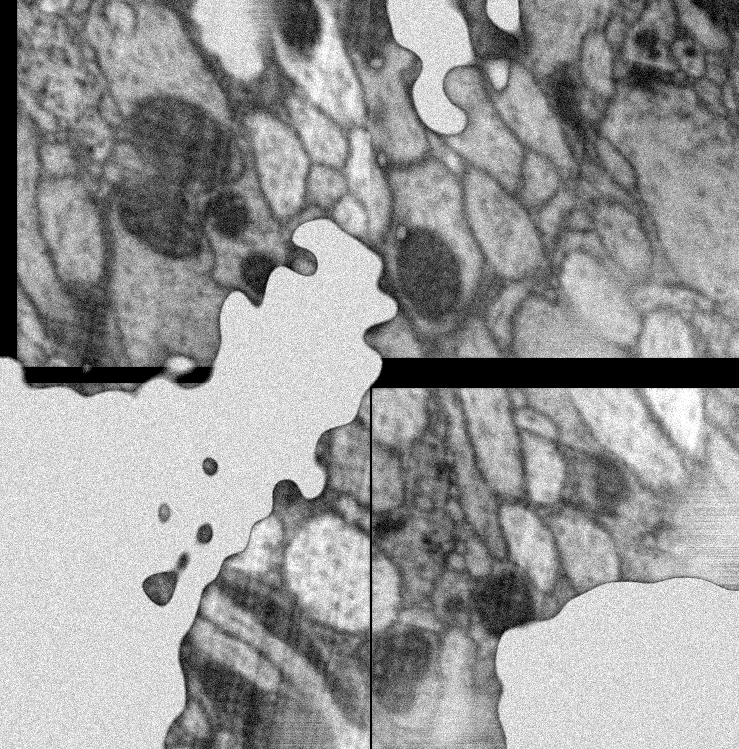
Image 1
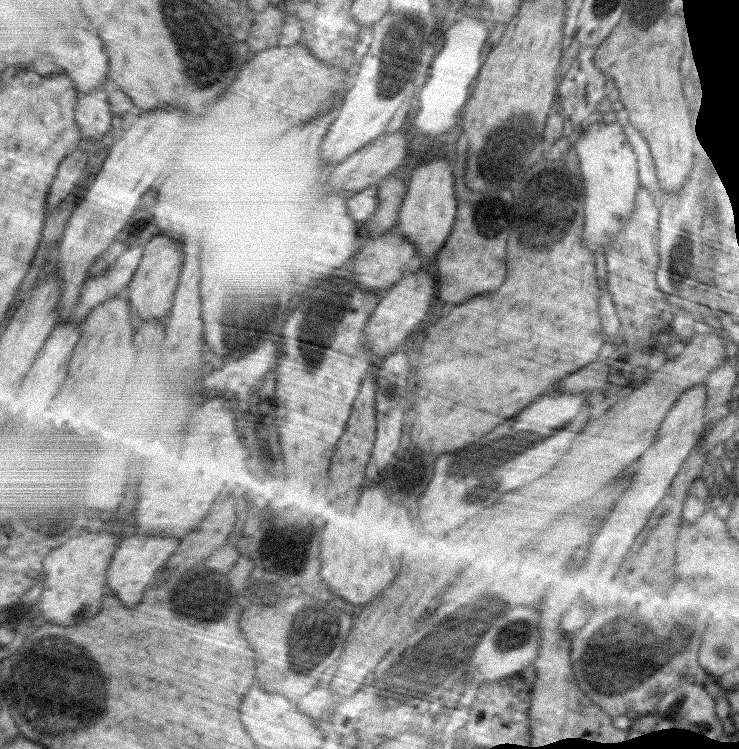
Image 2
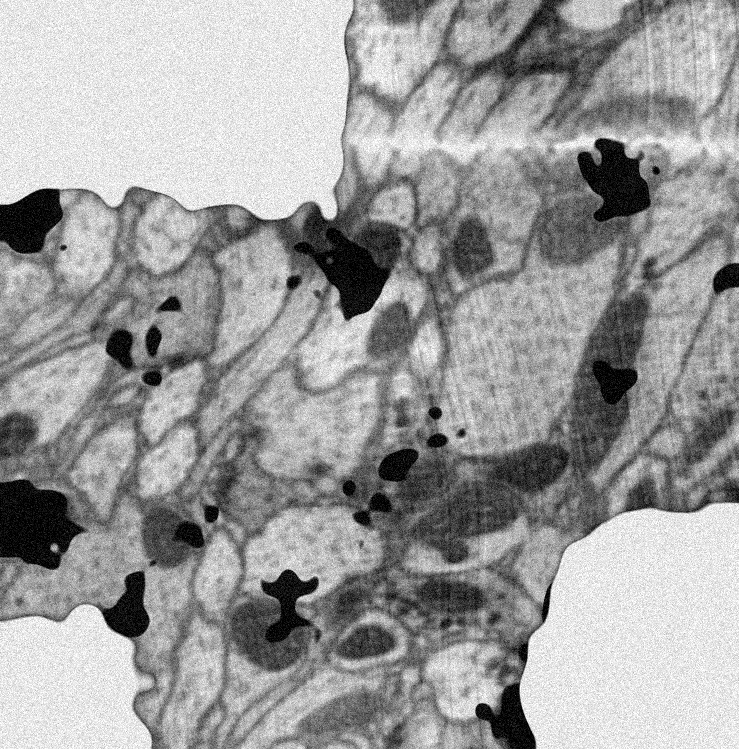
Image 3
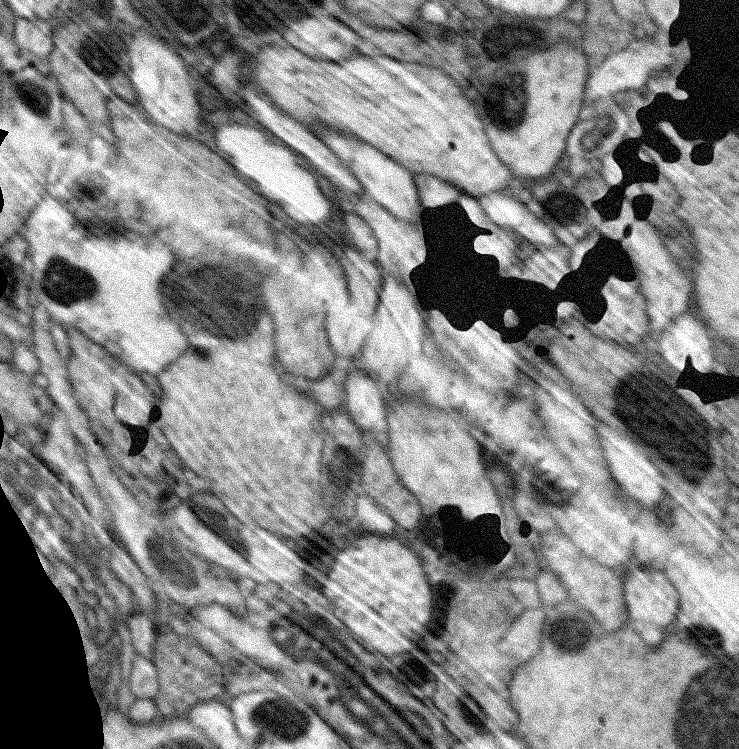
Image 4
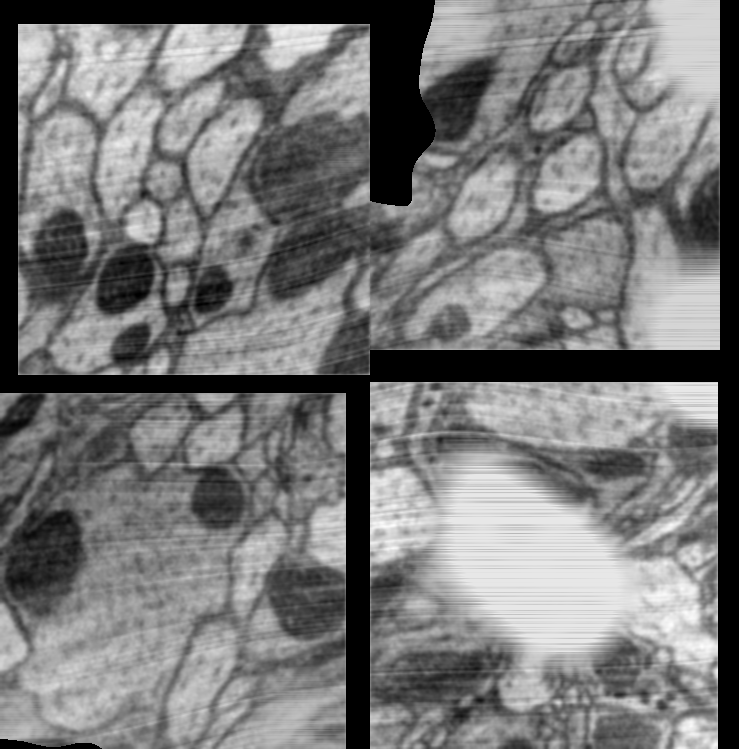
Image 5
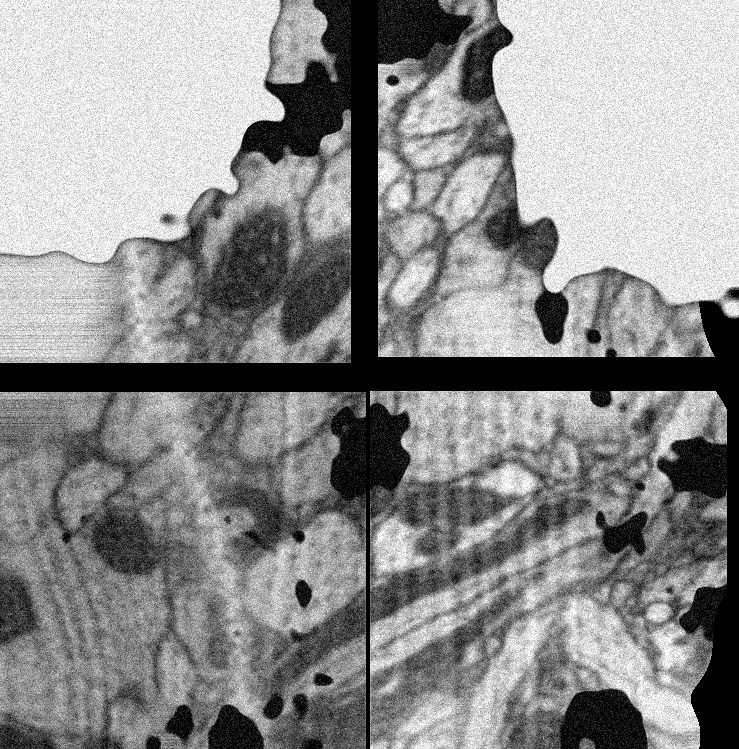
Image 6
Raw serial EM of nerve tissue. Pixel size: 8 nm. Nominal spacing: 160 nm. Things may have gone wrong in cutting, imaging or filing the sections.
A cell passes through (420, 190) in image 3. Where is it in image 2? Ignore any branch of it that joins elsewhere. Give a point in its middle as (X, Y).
(388, 256)

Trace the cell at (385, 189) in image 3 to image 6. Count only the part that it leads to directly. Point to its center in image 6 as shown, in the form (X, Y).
(398, 197)

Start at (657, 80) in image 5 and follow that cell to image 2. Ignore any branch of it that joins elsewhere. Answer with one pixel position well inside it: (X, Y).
(282, 88)

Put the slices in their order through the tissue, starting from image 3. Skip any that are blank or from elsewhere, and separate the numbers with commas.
3, 5, 1, 6, 2, 4

